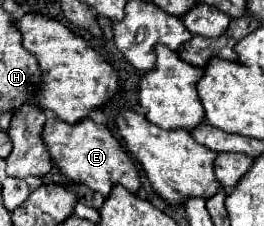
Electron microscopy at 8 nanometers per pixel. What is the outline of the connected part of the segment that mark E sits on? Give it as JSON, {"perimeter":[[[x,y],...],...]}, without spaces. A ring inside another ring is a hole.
{"perimeter":[[[51,119],[43,127],[43,135],[51,159],[59,165],[61,173],[71,181],[83,183],[89,189],[101,193],[103,197],[109,197],[115,185],[123,185],[131,193],[137,193],[141,189],[141,177],[133,157],[125,153],[119,139],[113,137],[113,133],[105,125],[97,125],[91,119],[85,119],[77,125],[67,125],[59,119]]]}

